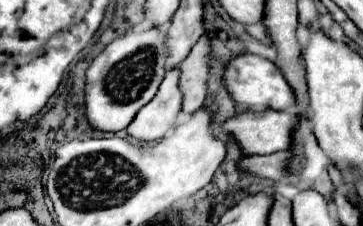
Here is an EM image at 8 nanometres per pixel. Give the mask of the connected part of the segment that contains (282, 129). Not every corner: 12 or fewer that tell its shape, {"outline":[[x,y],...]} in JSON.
{"outline":[[244,111],[222,131],[242,155],[290,149],[298,117]]}

